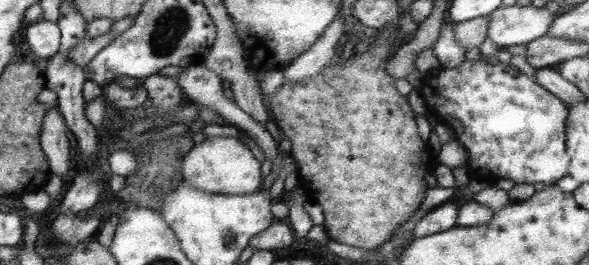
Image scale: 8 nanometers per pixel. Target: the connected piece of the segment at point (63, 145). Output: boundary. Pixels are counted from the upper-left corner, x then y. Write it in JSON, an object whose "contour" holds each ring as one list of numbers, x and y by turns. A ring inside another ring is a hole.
{"contour":[[57,105,47,108,43,119,38,143,46,157,50,174,62,178,68,172,68,154,72,149,64,133,66,128]]}

